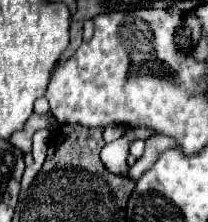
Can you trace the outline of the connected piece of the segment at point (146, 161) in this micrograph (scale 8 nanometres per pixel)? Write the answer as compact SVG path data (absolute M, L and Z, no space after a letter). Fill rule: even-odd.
M156 134L152 138L146 140L146 150L144 150L144 156L130 168L130 178L132 180L138 180L146 170L152 168L152 164L156 162L156 158L168 150L168 148L176 148L176 140L172 140L170 136L162 136L162 134Z

